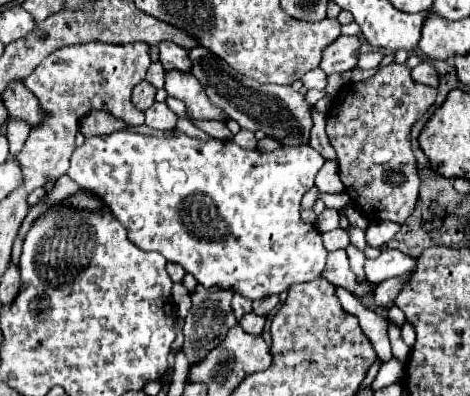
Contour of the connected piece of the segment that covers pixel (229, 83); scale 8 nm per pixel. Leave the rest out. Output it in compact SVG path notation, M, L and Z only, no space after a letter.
M192 48L192 76L204 86L208 98L222 108L232 120L236 120L246 130L262 130L268 138L274 138L282 146L300 146L308 144L308 136L312 130L312 106L306 102L306 96L292 90L292 86L278 84L260 84L252 78L242 76L232 70L224 60L216 60L216 56L206 48Z

